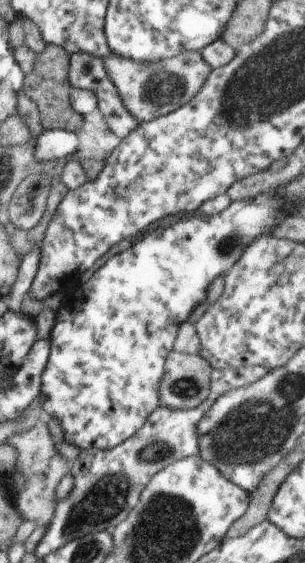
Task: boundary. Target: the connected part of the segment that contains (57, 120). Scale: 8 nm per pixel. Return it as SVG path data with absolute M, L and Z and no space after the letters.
M47 45L44 52L38 53L33 69L25 73L21 93L36 103L40 123L44 129L62 129L76 132L81 128L83 115L78 114L70 104L72 86L69 83L69 64L71 55L65 48L58 45Z

